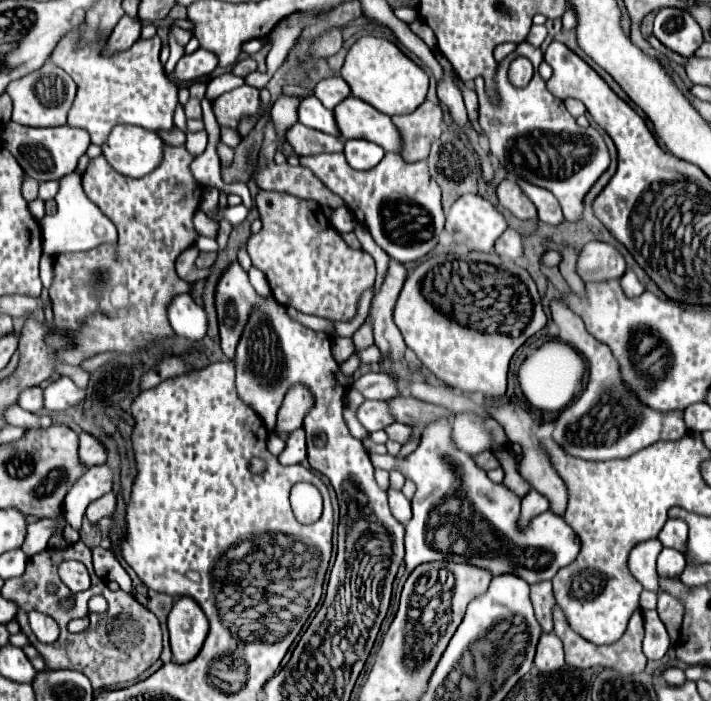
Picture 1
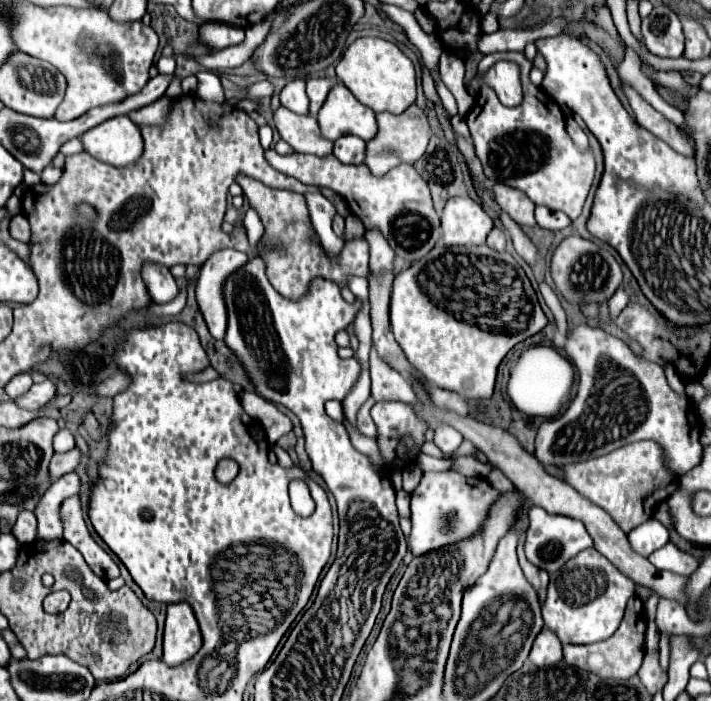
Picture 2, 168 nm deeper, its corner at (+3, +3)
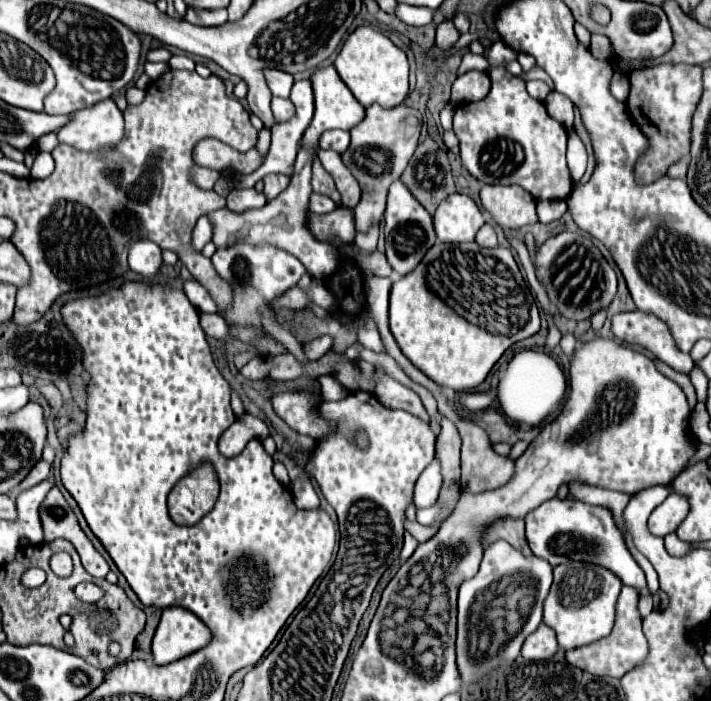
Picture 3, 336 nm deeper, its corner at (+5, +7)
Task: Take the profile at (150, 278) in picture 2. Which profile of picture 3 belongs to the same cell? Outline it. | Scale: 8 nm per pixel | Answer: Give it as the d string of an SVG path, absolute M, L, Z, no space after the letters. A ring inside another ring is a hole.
M137 241L133 243L133 249L129 249L129 267L141 277L145 279L157 277L161 265L163 265L161 249L151 241Z

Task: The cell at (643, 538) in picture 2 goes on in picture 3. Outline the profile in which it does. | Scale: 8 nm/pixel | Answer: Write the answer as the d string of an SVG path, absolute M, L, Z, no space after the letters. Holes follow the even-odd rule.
M669 495L659 507L655 507L655 511L651 513L651 517L647 521L647 527L653 535L665 537L677 529L679 521L685 519L687 511L689 511L689 505L687 505L685 497Z

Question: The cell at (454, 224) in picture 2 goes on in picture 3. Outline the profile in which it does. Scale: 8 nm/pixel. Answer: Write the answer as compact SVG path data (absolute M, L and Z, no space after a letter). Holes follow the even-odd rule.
M453 193L437 207L433 223L439 241L463 243L475 241L475 235L483 227L485 219L471 197Z

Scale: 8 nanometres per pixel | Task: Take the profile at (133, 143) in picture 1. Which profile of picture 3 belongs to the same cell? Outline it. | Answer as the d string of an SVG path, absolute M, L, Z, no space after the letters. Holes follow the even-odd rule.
M99 101L93 107L73 113L73 121L65 129L57 131L61 143L67 143L79 151L101 151L115 147L125 137L123 113L115 101Z

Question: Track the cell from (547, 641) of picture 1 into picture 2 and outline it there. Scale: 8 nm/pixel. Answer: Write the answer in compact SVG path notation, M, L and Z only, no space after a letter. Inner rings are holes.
M543 627L539 637L535 639L533 643L533 649L529 653L529 659L533 665L537 667L543 667L543 665L555 665L563 659L563 653L561 653L561 641L557 639L557 635Z

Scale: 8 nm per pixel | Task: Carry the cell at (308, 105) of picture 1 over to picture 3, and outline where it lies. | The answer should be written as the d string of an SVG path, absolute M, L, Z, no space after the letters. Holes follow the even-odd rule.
M269 69L269 73L265 73L267 81L269 81L269 89L273 95L277 97L283 97L283 99L289 99L291 95L291 87L293 87L293 75L285 73L285 71L279 71L279 69Z

